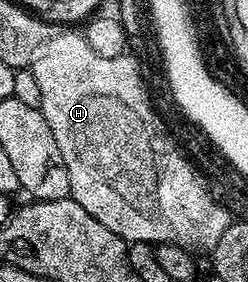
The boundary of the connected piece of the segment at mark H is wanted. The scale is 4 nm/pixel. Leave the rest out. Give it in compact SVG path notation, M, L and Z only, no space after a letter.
M76 31L57 32L30 66L41 88L39 111L46 123L50 123L50 131L54 131L62 163L66 163L70 175L72 200L86 207L102 227L114 231L114 235L126 242L174 244L193 255L215 249L229 227L230 214L212 198L205 178L168 134L163 119L148 98L139 63L130 55L106 59L90 47L83 32L72 32Z

